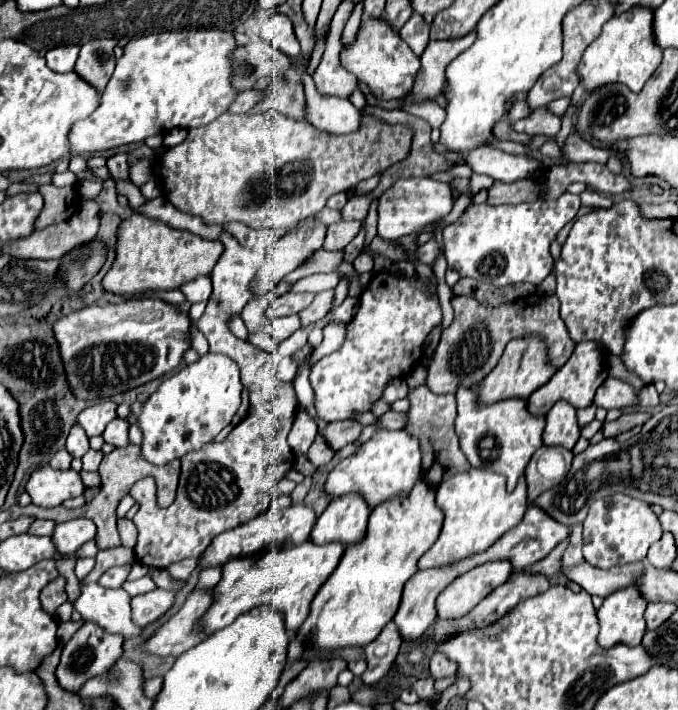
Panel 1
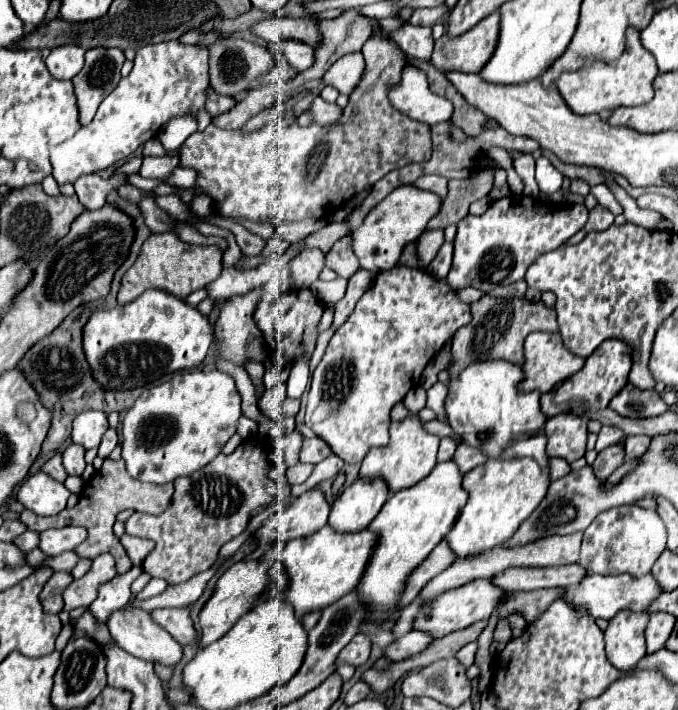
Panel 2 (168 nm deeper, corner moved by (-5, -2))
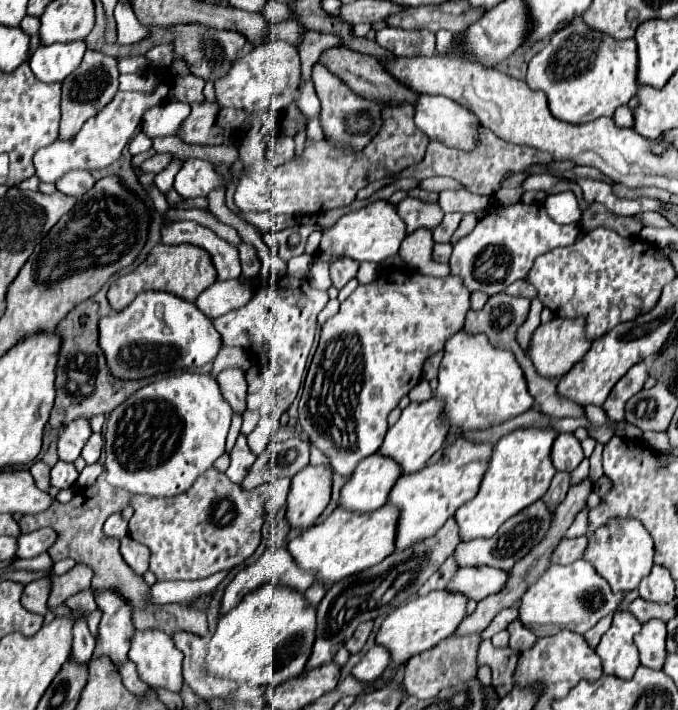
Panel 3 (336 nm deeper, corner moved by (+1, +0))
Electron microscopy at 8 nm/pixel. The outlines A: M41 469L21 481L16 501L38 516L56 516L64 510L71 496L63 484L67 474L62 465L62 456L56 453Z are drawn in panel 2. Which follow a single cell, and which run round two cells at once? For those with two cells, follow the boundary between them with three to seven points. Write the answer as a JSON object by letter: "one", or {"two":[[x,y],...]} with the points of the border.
{"A":{"two":[[40,471],[44,471],[53,479],[62,483]]}}

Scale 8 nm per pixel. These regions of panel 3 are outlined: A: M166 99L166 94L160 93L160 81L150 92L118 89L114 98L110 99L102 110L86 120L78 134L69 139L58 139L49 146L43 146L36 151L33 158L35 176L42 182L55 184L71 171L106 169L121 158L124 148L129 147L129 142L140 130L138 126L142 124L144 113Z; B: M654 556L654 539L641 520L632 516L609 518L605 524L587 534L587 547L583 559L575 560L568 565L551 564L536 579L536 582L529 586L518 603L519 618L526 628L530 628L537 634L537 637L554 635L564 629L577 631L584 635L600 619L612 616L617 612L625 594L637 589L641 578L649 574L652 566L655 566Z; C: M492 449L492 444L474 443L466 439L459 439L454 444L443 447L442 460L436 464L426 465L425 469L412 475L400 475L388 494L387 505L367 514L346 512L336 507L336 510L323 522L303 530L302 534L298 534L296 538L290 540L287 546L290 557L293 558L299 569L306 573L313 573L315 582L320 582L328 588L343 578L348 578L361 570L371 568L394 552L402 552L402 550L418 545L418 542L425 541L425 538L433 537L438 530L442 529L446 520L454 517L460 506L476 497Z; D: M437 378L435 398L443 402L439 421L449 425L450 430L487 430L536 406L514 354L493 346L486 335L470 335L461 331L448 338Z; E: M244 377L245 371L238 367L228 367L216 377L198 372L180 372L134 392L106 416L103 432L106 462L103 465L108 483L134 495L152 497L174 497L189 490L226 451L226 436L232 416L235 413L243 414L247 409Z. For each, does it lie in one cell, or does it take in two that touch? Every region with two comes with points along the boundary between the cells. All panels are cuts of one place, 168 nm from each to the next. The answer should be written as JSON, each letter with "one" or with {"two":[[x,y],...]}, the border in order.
{"A":"one","B":{"two":[[582,559],[587,561],[613,590],[624,590],[626,592]]},"C":{"two":[[387,505],[391,505],[397,511],[397,521],[394,527],[394,551]]},"D":"one","E":{"two":[[215,377],[223,398],[235,412]]}}

